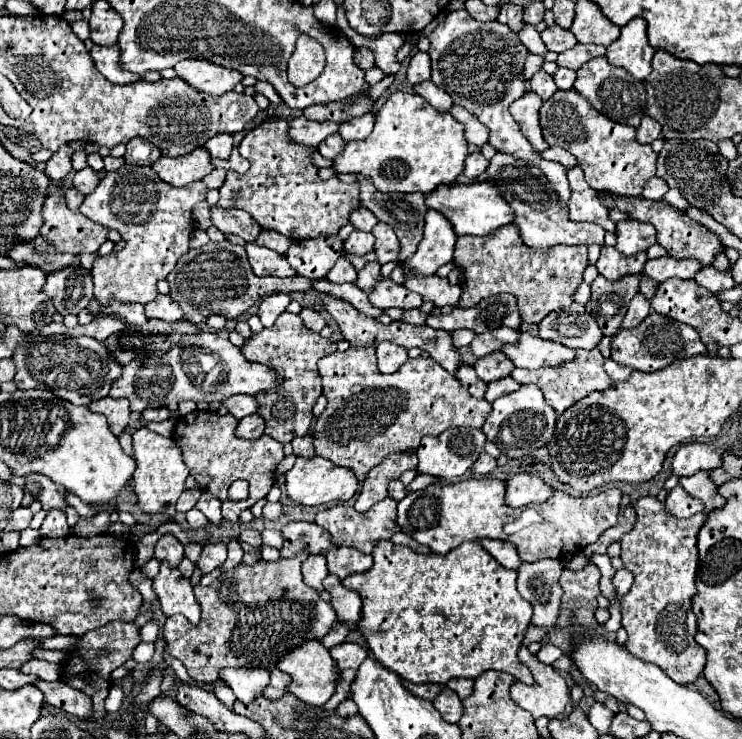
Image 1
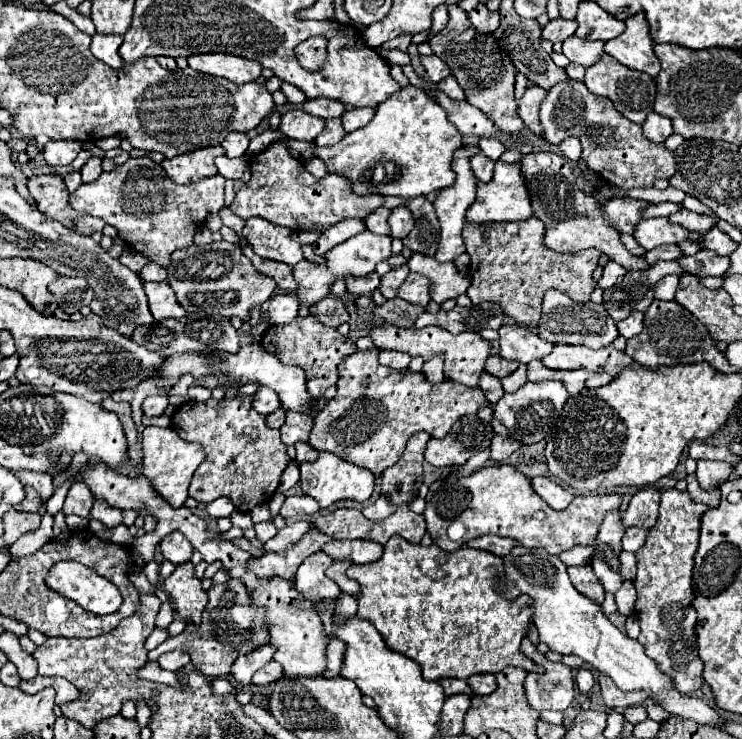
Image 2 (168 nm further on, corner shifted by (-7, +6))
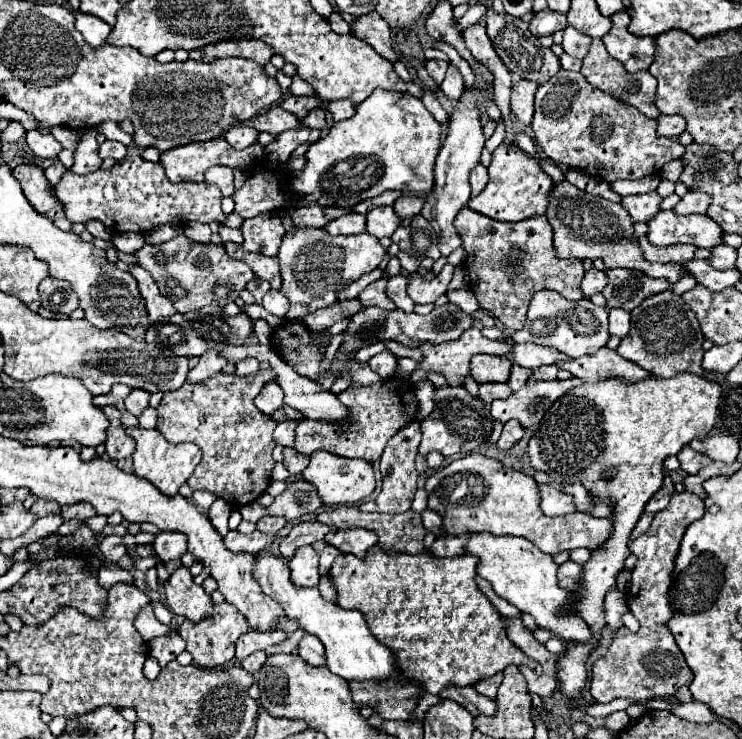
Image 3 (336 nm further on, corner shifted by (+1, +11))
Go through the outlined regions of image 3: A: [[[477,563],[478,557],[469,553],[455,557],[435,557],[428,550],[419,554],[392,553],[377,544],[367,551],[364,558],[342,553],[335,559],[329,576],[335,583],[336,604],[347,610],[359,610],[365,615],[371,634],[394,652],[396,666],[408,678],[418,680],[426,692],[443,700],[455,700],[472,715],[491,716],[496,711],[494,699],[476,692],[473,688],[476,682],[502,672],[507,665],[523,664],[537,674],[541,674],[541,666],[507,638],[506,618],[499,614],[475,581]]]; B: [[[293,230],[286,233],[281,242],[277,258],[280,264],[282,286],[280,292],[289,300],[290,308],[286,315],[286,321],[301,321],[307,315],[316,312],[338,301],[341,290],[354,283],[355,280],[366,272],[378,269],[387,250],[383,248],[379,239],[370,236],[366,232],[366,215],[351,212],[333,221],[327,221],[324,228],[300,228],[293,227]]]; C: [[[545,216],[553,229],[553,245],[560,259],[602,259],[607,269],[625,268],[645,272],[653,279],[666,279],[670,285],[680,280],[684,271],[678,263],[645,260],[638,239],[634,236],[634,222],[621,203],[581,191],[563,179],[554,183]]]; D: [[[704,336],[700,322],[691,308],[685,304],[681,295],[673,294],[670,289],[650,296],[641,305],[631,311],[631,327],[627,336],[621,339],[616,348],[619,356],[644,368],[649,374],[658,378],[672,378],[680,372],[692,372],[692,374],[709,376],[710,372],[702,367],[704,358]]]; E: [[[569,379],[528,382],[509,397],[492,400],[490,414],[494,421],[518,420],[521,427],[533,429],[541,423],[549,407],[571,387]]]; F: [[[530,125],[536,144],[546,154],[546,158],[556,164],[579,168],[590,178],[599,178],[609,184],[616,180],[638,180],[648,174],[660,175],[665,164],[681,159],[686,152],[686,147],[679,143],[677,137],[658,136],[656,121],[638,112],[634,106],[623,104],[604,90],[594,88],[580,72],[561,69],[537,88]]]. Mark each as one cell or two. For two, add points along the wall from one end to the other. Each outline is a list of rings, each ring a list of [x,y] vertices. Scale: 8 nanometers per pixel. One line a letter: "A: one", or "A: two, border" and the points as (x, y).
A: two, border (472, 686), (451, 684), (443, 687), (435, 694)
B: two, border (321, 228), (331, 234), (345, 235), (365, 231)
C: one
D: one
E: one
F: one

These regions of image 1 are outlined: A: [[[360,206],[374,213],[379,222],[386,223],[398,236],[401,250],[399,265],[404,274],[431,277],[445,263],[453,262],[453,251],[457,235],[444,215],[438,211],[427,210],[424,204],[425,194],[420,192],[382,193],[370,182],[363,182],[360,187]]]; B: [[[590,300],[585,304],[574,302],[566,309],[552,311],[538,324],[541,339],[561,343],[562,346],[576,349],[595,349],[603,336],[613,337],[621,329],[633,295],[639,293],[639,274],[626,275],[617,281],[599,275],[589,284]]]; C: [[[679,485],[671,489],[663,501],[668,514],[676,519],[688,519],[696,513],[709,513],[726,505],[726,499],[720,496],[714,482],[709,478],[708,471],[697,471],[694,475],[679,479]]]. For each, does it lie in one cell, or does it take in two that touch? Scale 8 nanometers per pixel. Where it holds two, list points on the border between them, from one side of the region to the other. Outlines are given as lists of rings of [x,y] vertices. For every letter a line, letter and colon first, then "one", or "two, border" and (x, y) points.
A: two, border (427, 210), (423, 216), (422, 236), (415, 250), (408, 258), (402, 259), (399, 262)
B: two, border (585, 305), (586, 311), (598, 325), (603, 335)
C: two, border (680, 484), (687, 493), (702, 504), (705, 512)

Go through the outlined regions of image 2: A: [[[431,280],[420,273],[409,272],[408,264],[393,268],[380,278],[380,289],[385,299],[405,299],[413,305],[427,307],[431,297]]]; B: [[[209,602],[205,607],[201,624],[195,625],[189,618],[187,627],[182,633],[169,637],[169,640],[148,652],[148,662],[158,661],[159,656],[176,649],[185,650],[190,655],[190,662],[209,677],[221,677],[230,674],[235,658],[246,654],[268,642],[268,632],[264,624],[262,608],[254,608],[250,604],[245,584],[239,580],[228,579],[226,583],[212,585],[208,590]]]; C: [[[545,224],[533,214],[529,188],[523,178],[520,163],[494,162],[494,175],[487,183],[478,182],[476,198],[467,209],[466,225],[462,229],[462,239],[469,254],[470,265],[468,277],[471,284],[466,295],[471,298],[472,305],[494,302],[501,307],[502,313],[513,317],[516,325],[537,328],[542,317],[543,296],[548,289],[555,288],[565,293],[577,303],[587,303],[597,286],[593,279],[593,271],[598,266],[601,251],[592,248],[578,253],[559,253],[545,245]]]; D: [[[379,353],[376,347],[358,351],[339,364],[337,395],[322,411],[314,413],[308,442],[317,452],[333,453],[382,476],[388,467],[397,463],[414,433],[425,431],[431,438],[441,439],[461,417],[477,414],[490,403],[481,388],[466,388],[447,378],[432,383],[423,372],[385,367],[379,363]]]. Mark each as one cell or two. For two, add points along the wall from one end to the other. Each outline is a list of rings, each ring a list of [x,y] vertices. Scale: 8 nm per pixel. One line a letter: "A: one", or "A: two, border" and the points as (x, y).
A: two, border (409, 272), (397, 292), (398, 295)
B: one
C: two, border (533, 216), (518, 221), (466, 222)
D: one

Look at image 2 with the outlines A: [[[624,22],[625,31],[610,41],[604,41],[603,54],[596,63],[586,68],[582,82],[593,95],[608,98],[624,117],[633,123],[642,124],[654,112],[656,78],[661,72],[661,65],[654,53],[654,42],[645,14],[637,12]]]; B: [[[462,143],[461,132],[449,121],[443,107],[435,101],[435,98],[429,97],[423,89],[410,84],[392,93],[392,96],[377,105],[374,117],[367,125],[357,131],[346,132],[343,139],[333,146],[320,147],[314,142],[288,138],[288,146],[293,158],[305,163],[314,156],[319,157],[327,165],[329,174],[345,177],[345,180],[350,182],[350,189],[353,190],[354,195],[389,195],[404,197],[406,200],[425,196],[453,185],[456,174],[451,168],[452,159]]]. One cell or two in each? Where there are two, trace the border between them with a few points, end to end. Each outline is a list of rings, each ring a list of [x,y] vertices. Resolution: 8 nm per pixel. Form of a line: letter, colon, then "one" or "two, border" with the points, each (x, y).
A: two, border (603, 52), (611, 54), (629, 68), (641, 70), (655, 78)
B: one

